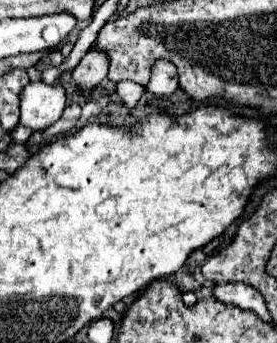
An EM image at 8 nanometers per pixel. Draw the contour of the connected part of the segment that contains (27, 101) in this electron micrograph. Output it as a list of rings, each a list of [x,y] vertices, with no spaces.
[[[30,81],[20,93],[20,123],[32,131],[42,131],[60,119],[64,107],[66,89],[62,85]]]

